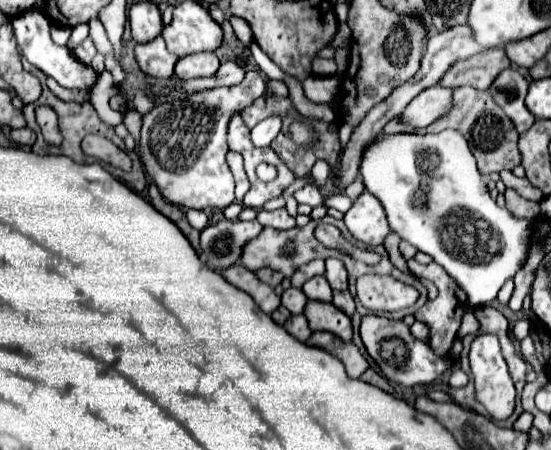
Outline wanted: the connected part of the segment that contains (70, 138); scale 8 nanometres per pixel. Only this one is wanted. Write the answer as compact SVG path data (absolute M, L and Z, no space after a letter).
M21 55L21 62L25 70L26 68L29 68L35 76L39 76L39 80L41 81L43 88L43 95L41 95L35 103L31 103L31 105L25 105L25 107L23 107L23 113L25 113L25 119L27 119L27 127L29 127L31 131L39 133L39 125L35 123L35 107L39 107L39 105L49 105L49 107L57 113L57 117L59 117L59 129L61 129L61 135L63 135L63 143L61 143L59 147L47 145L43 139L37 139L37 143L33 145L33 149L35 149L39 155L67 155L67 157L71 157L75 163L85 163L85 155L83 155L83 151L81 151L81 147L79 147L79 145L81 145L81 139L83 139L85 135L89 135L89 133L105 135L105 137L109 137L115 145L123 145L123 141L115 135L113 127L111 127L111 125L107 125L107 123L103 123L103 121L99 119L97 111L93 109L93 105L91 105L89 101L85 101L85 103L75 103L75 101L67 101L67 103L65 103L65 101L61 101L59 97L55 97L55 95L47 89L45 85L47 76L42 71L31 65L23 55Z

